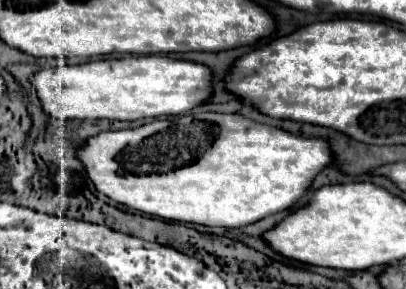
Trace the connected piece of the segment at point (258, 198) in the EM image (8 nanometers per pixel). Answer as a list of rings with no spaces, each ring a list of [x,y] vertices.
[[[194,112],[154,120],[140,128],[102,132],[92,136],[88,144],[78,150],[78,158],[86,166],[96,188],[118,204],[126,204],[132,210],[166,220],[226,228],[240,228],[292,208],[312,190],[314,178],[324,168],[332,166],[332,150],[328,148],[328,140],[284,132],[282,128],[254,122],[242,114],[218,112]]]

